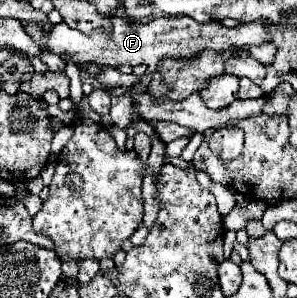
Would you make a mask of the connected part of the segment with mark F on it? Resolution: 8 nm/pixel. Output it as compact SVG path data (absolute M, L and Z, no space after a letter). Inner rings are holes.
M114 16L110 20L108 30L94 28L88 36L80 30L70 28L66 22L52 24L50 28L46 28L40 22L20 20L20 24L40 50L48 50L48 52L68 58L66 74L70 76L70 100L76 106L82 100L82 82L80 82L78 64L84 64L84 62L98 62L98 64L108 64L108 66L146 64L151 77L162 58L190 58L192 54L198 54L200 50L206 50L206 48L212 48L216 52L226 52L230 46L246 46L246 44L254 46L254 44L262 44L268 40L268 32L262 28L264 22L260 20L250 22L250 24L240 24L236 28L224 28L218 22L198 24L190 16L160 16L160 18L152 18L150 22L132 22L128 18Z

